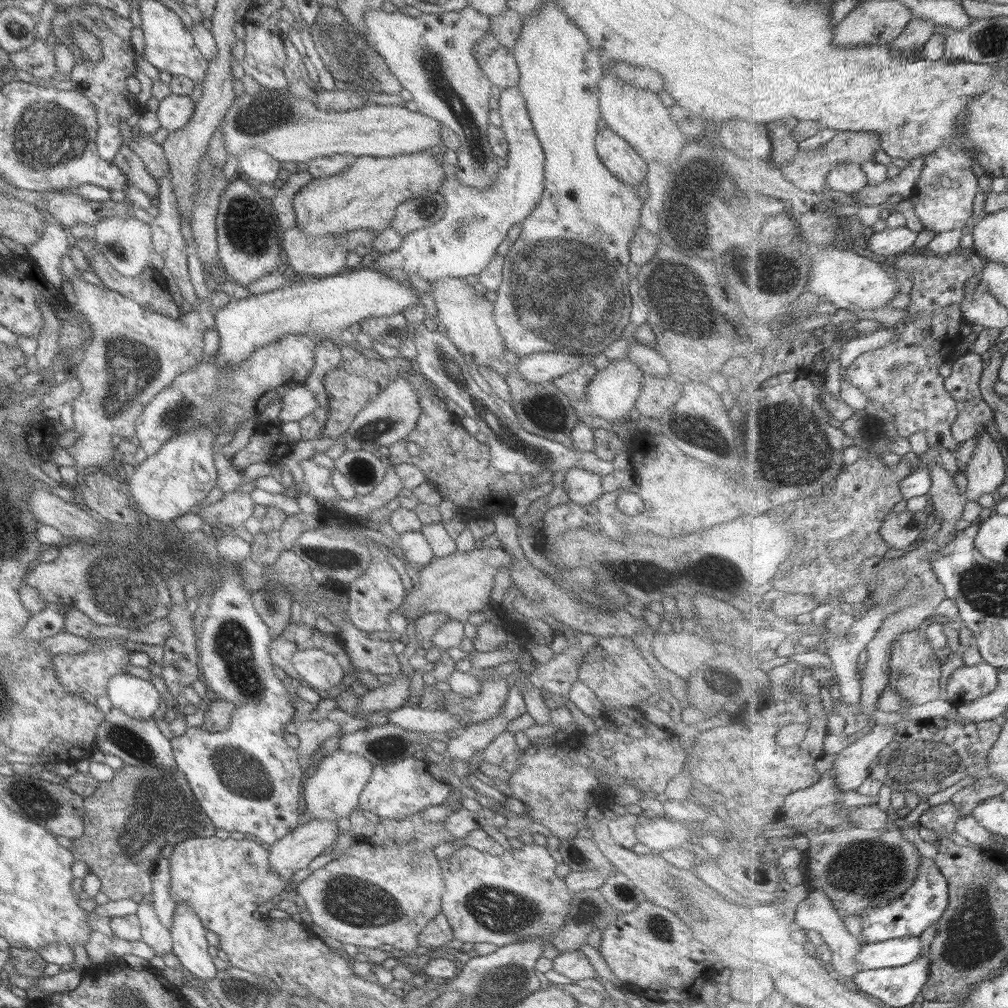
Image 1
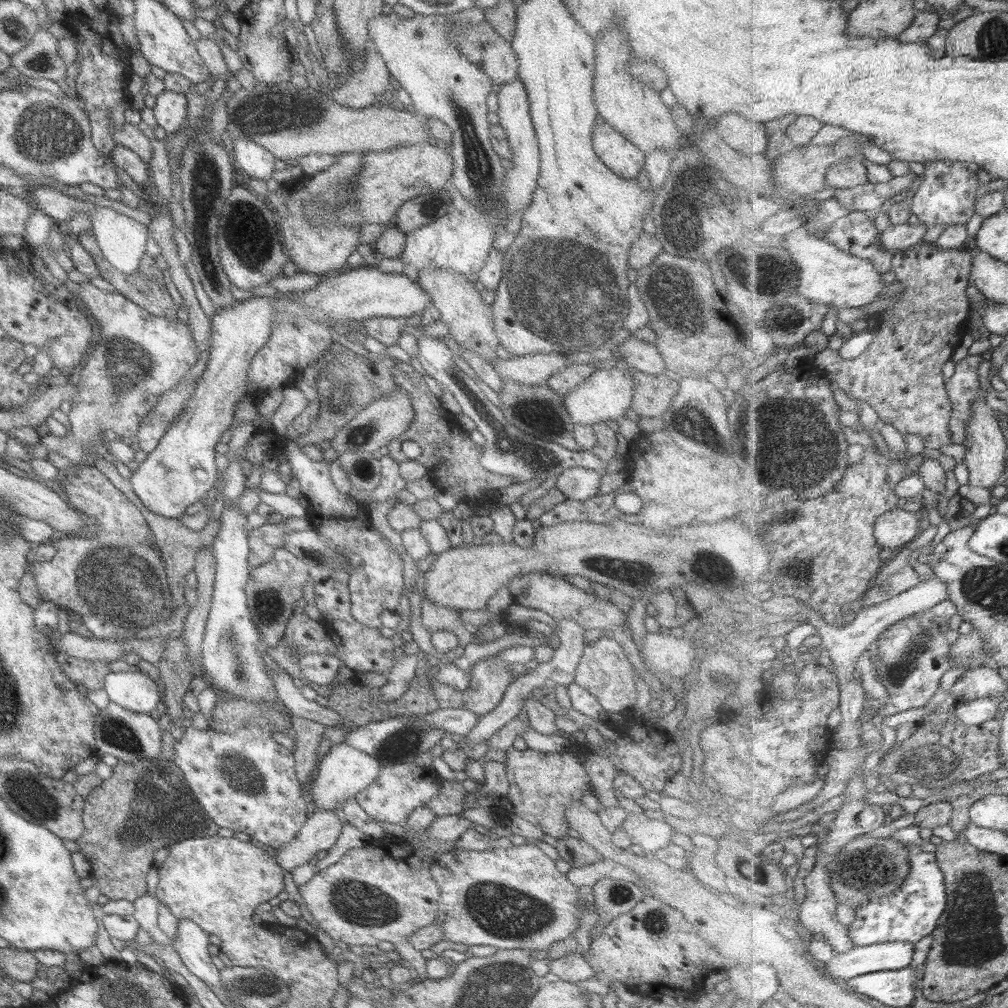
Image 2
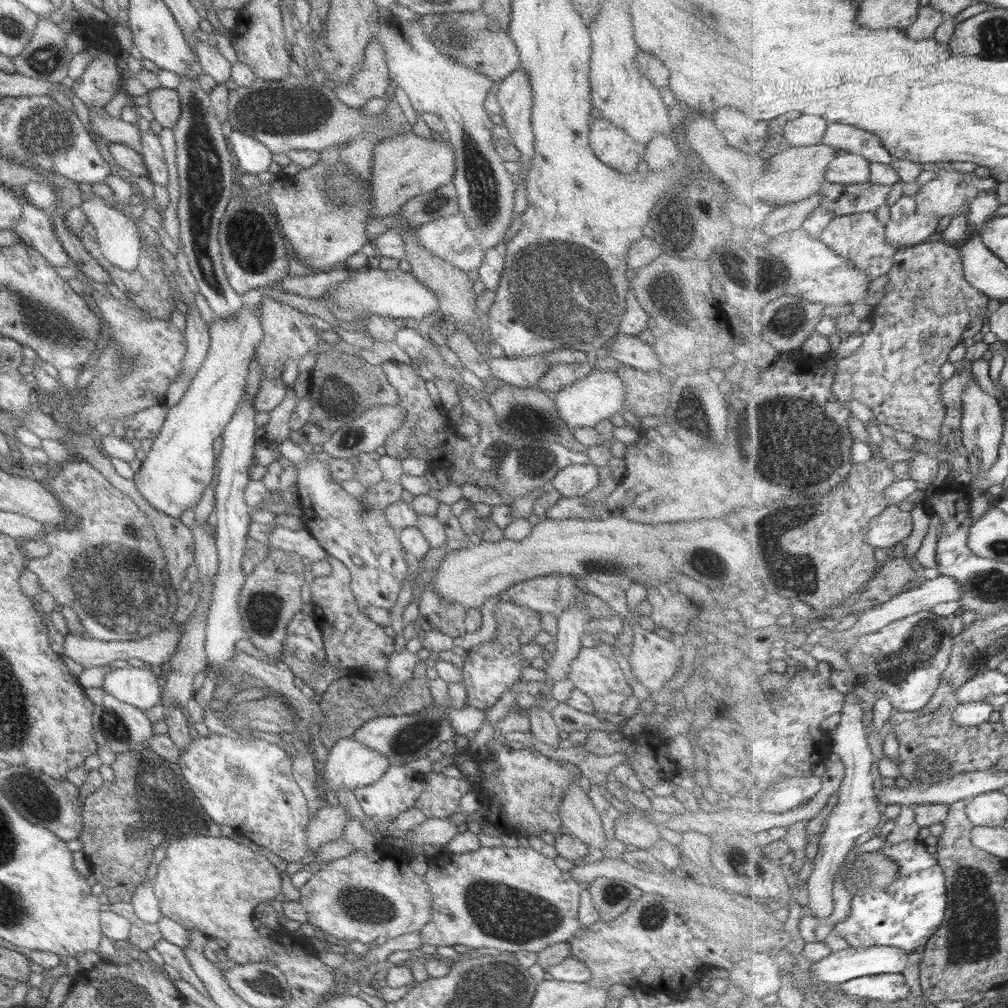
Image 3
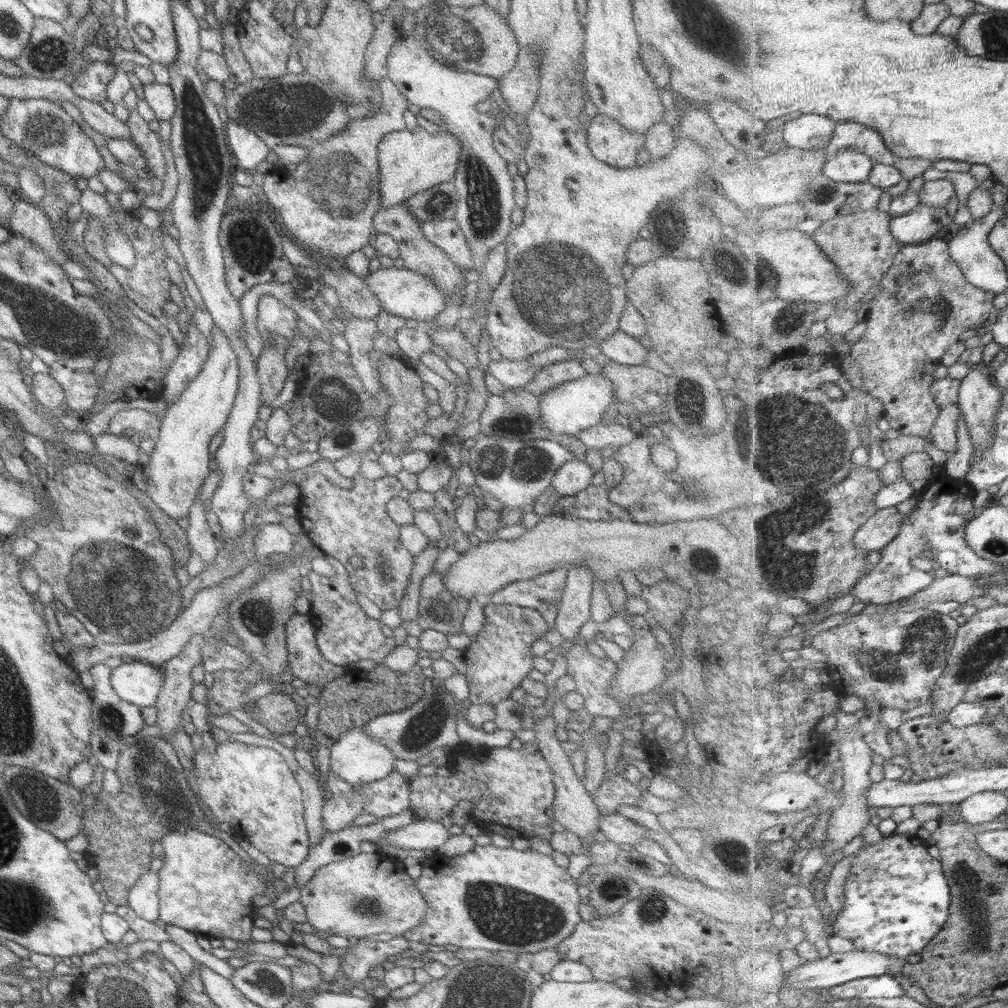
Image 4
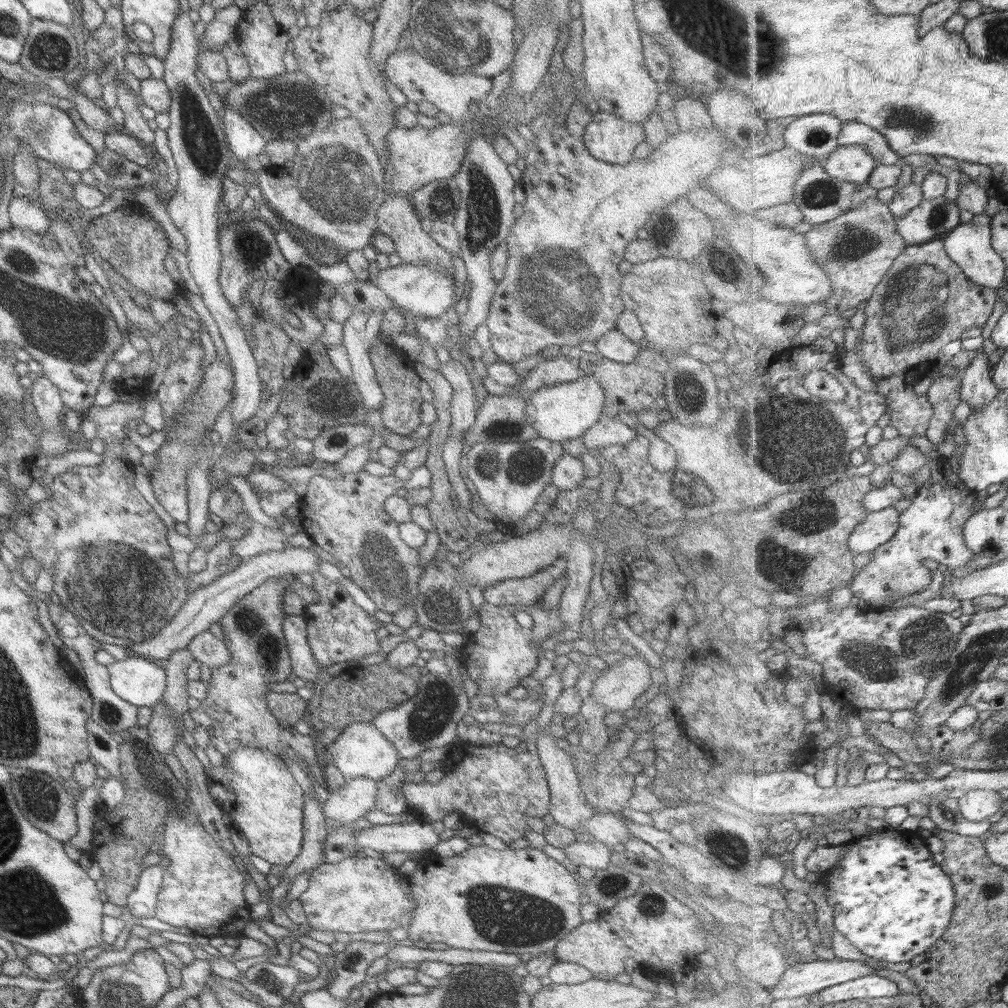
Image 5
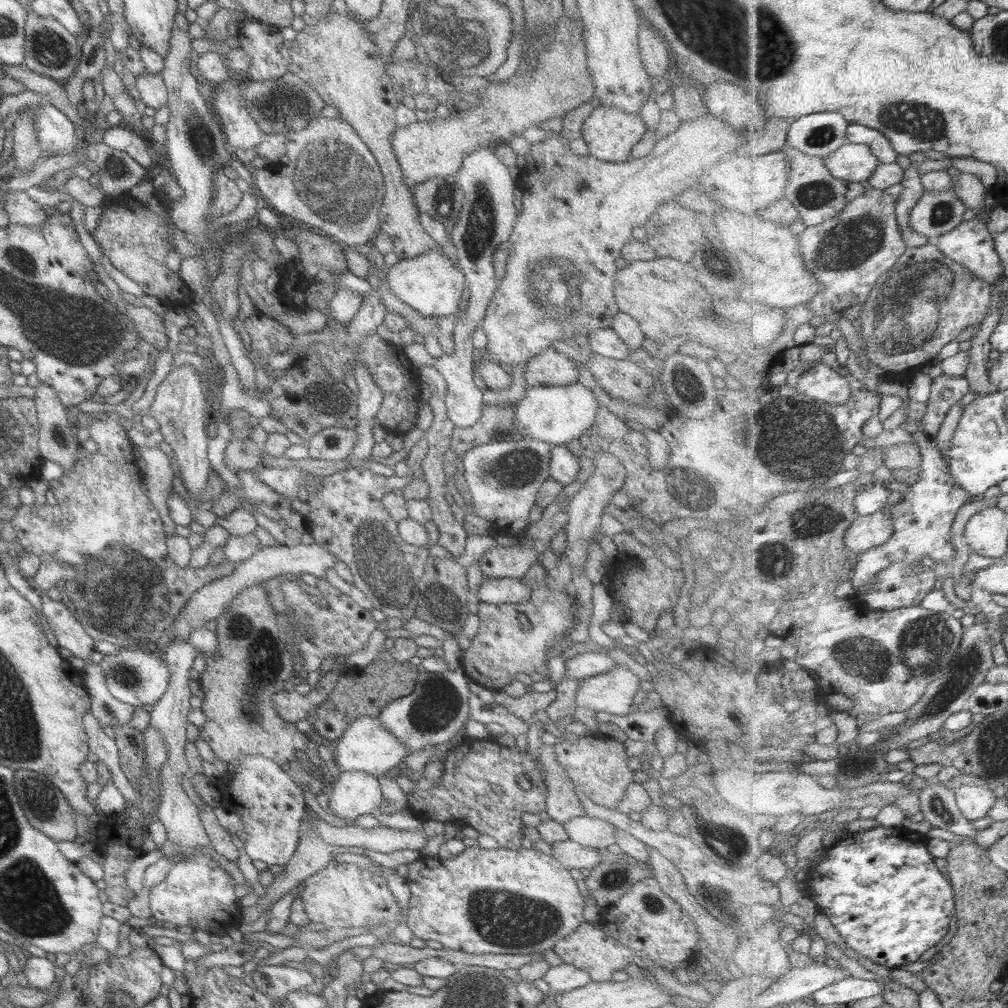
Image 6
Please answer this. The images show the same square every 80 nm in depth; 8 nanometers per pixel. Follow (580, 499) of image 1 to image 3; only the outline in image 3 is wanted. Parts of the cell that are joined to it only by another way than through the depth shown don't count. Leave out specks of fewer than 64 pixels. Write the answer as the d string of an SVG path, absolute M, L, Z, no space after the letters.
M588 463L562 468L556 472L555 476L552 476L549 486L552 486L562 497L581 497L599 480L597 468Z

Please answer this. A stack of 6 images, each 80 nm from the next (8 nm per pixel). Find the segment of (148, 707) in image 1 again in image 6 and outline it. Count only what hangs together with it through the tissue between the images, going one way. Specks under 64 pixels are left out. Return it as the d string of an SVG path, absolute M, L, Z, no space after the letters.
M120 649L115 655L107 655L99 661L106 689L119 702L136 706L151 706L165 692L168 683L168 668L159 654L149 649Z

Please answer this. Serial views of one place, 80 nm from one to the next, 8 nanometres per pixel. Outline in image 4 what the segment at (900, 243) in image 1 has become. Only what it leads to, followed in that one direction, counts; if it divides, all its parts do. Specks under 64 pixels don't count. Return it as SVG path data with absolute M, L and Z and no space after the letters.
M922 202L913 212L894 217L891 231L903 245L918 245L935 238L952 220L945 207L935 208Z

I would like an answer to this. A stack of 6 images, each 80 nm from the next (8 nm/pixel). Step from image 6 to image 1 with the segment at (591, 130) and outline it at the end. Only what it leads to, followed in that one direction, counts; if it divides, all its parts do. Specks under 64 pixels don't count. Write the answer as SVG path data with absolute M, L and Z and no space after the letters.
M608 128L598 131L594 149L605 168L625 186L638 188L646 177L646 163L619 135Z

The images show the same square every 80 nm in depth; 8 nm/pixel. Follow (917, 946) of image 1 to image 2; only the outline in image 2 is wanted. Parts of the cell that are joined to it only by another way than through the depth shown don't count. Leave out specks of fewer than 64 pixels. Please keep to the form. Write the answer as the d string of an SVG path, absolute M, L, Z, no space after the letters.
M890 942L856 946L845 954L834 953L822 971L827 978L843 983L871 972L903 970L911 966L915 943Z

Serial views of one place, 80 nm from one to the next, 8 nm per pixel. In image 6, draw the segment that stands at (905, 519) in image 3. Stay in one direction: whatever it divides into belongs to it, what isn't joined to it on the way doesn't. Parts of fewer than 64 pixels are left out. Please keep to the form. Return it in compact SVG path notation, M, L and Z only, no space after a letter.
M881 509L872 515L858 516L847 529L844 541L858 556L891 540L894 532L892 514Z

